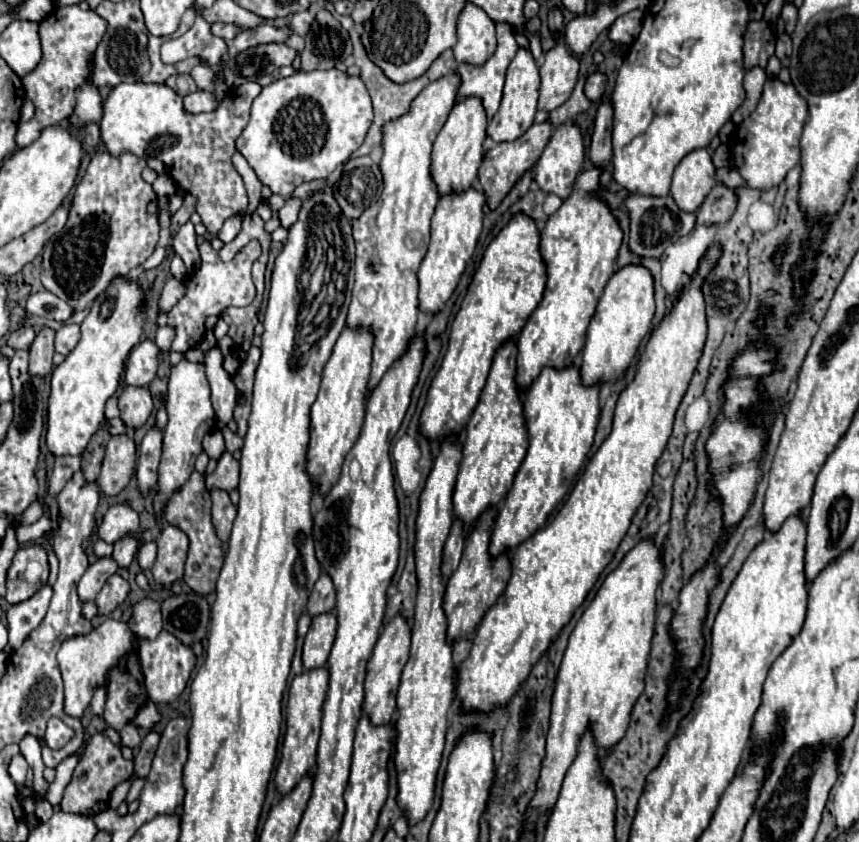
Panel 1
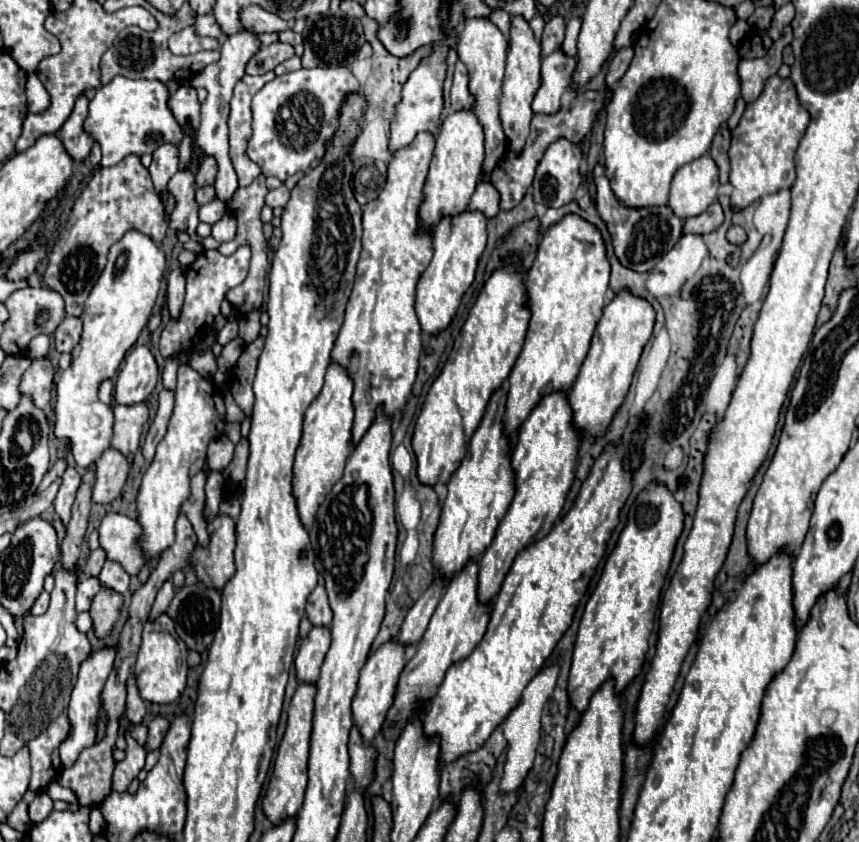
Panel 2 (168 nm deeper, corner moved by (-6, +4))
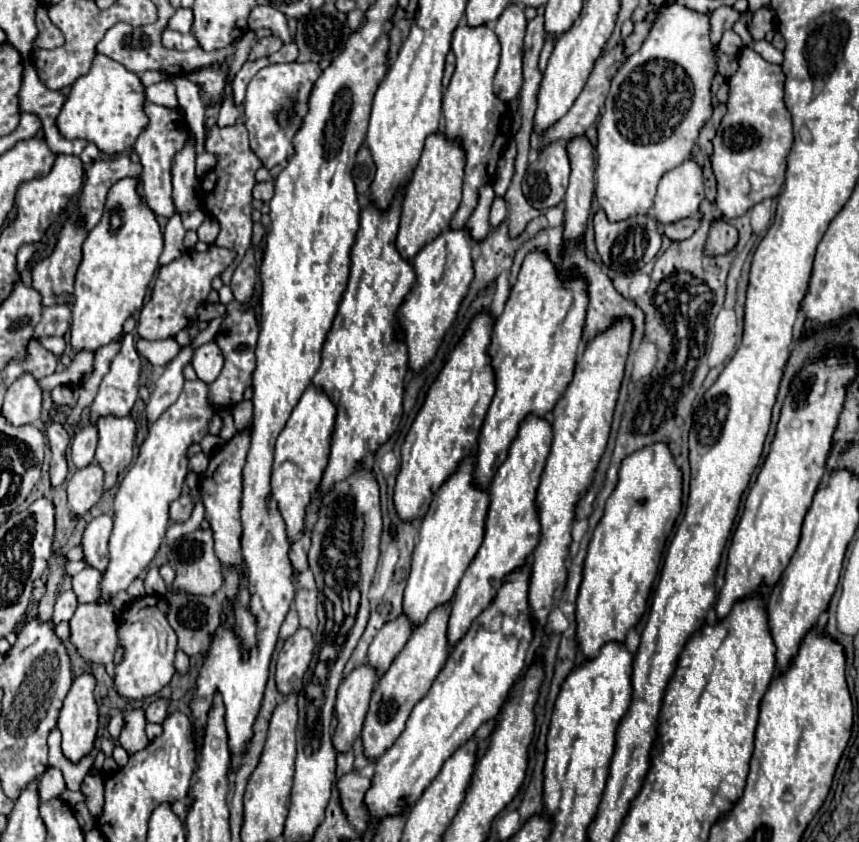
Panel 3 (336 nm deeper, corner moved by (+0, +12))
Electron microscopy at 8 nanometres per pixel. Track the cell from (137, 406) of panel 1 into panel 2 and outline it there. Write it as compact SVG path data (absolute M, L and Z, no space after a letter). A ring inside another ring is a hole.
M143 402L139 406L119 406L119 404L115 404L113 416L115 416L115 424L113 424L111 448L119 450L127 458L127 462L131 464L133 456L137 452L137 446L139 446L143 424L149 418L149 410Z

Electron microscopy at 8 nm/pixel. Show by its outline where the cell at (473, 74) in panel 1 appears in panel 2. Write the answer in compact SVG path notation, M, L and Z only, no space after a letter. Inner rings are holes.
M457 60L455 64L455 74L453 74L453 86L451 86L451 108L453 110L465 110L471 104L471 94L467 90L467 68L463 62Z

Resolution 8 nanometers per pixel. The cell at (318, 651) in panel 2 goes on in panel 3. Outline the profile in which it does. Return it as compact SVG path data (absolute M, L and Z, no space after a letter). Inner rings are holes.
M299 628L293 636L289 636L279 652L277 658L277 670L275 670L275 682L279 692L285 696L289 692L299 692L303 674L311 662L313 654L313 632Z

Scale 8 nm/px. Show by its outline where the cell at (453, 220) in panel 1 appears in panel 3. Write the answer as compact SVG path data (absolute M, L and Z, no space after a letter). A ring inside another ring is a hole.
M467 226L461 230L445 230L437 238L427 242L413 258L417 284L405 298L405 304L399 308L399 326L405 332L405 342L409 348L409 366L413 372L423 370L427 362L435 356L443 334L457 316L459 304L473 280L473 244L475 240Z

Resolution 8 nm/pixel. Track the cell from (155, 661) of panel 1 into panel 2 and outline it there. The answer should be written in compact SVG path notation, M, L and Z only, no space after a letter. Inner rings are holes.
M163 614L155 620L145 622L143 644L141 644L141 650L137 656L137 664L135 664L135 680L137 680L139 696L147 702L153 702L153 704L175 702L185 688L187 670L189 670L187 648L179 638L175 638L171 618L167 618Z

